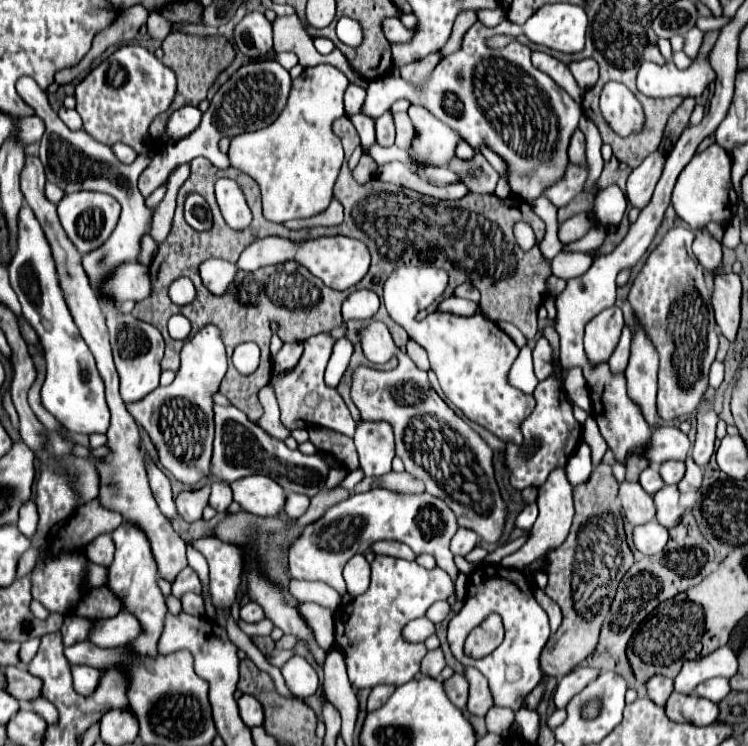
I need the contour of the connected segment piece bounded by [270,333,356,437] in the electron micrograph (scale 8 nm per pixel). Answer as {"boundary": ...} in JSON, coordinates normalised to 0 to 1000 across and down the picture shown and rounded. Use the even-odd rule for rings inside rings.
{"boundary":[[[436,446],[409,454],[406,473],[404,473],[398,489],[388,500],[380,500],[377,505],[364,505],[364,511],[361,511],[366,529],[372,535],[372,543],[374,543],[377,567],[390,578],[414,575],[414,572],[439,572],[439,575],[447,575],[465,586],[473,586],[476,567],[468,556],[468,548],[463,546],[455,527],[433,513],[433,495],[441,481],[444,462],[447,462],[447,454]]]}

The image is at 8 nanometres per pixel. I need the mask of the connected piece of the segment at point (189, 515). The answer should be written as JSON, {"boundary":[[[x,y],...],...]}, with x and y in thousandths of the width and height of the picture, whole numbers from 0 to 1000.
{"boundary":[[[270,653],[267,658],[241,661],[235,666],[235,680],[238,680],[241,693],[249,701],[259,701],[259,698],[270,696],[270,685],[278,677],[278,664],[281,664],[281,653]]]}

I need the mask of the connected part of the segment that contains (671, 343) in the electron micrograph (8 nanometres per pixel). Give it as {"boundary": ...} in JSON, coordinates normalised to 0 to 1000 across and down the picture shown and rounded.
{"boundary":[[[896,307],[869,336],[840,393],[845,414],[853,420],[882,473],[880,559],[888,564],[922,556],[933,546],[947,519],[947,497],[960,468],[949,393],[941,379],[941,361],[922,336],[925,323],[928,312],[922,307]]]}

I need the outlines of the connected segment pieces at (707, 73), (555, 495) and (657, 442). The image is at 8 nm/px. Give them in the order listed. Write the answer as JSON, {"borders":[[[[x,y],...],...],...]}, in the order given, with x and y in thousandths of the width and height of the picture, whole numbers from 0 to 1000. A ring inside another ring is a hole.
{"borders":[[[[947,42],[941,44],[941,55],[939,55],[939,66],[933,68],[933,76],[925,82],[925,87],[914,95],[906,95],[901,84],[890,84],[885,90],[874,87],[874,84],[858,84],[853,92],[853,103],[850,103],[850,117],[856,125],[866,127],[866,130],[901,130],[901,127],[912,127],[912,130],[936,130],[941,125],[941,119],[957,106],[955,92],[949,90],[947,74],[960,52],[963,42]]],[[[743,629],[733,639],[733,645],[719,655],[719,682],[722,682],[722,690],[719,690],[717,701],[711,704],[711,709],[706,712],[706,725],[690,741],[684,741],[668,752],[668,757],[674,763],[698,765],[698,763],[709,760],[717,749],[727,747],[733,739],[749,733],[749,728],[759,720],[759,709],[762,709],[762,701],[767,693],[767,677],[765,677],[765,650],[759,647],[754,629]]],[[[885,570],[877,572],[872,586],[869,586],[869,599],[864,605],[858,605],[858,610],[866,615],[869,623],[882,623],[888,618],[904,615],[904,618],[914,618],[917,610],[922,607],[922,591],[920,586],[898,570]]]]}

